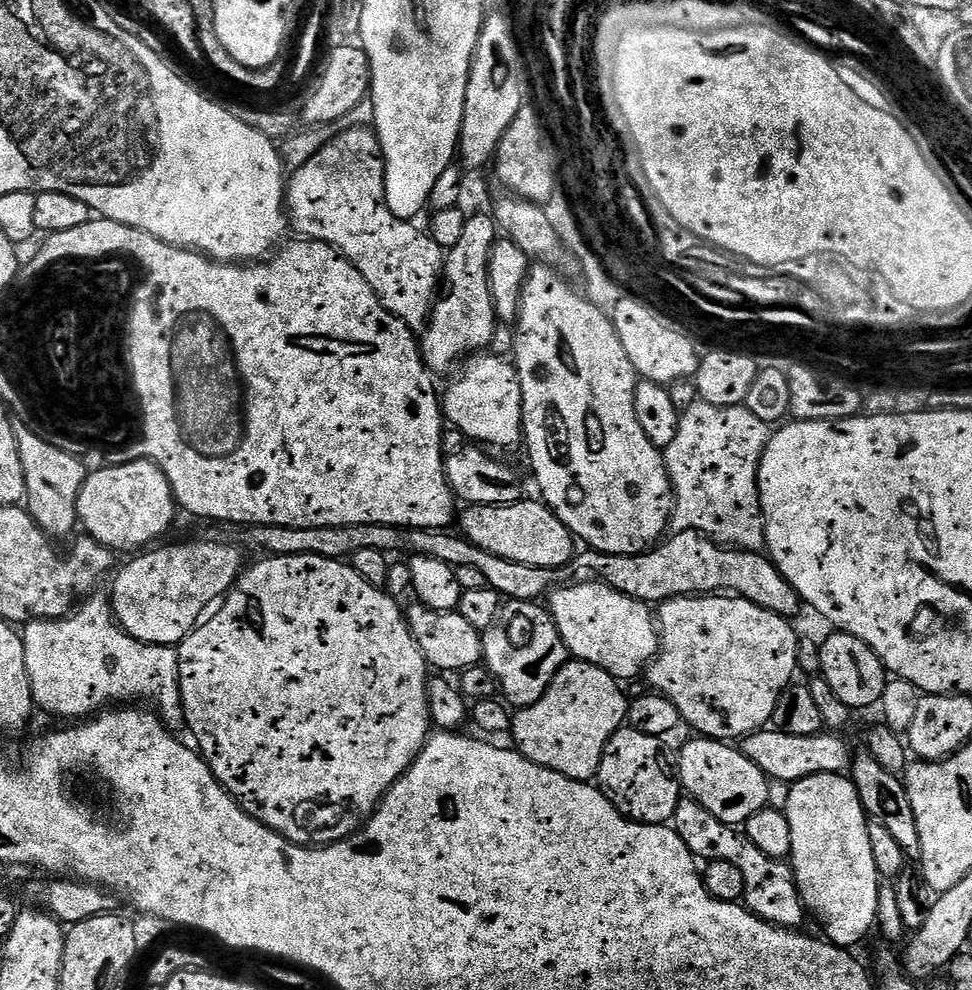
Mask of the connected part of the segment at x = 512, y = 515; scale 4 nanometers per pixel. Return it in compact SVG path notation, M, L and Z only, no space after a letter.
M525 498L516 504L474 504L465 507L458 516L459 531L465 540L482 550L490 550L490 554L498 554L498 558L539 568L562 568L571 564L578 552L571 530L547 504L536 500Z

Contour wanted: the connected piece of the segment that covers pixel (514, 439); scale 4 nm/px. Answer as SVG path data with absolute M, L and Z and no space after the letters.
M488 354L473 355L463 365L464 373L453 382L448 396L446 392L442 408L447 423L457 424L472 439L469 441L493 449L512 448L519 440L521 443L524 426L524 391L520 385L520 373L509 361L507 364L496 356L484 355Z

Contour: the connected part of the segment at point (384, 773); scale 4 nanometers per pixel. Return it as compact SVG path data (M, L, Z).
M269 555L260 559L264 560L258 561L253 568L252 565L245 567L219 607L203 623L193 628L178 645L178 674L180 697L184 703L184 724L192 731L193 738L197 740L195 743L198 745L199 755L204 757L208 767L216 775L216 781L224 787L224 791L233 796L244 811L279 836L284 836L290 844L336 844L340 840L347 840L367 821L389 788L406 775L408 768L415 762L416 755L424 749L434 728L428 705L430 665L410 630L405 609L400 609L387 596L389 593L385 589L370 586L370 582L366 582L362 574L354 571L351 563L321 556Z

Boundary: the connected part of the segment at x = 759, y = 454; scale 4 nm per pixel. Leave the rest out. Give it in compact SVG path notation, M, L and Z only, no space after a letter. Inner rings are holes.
M697 402L683 409L678 434L662 452L674 493L671 531L702 532L725 546L760 552L766 539L759 474L769 437L769 425L743 406L719 408Z

